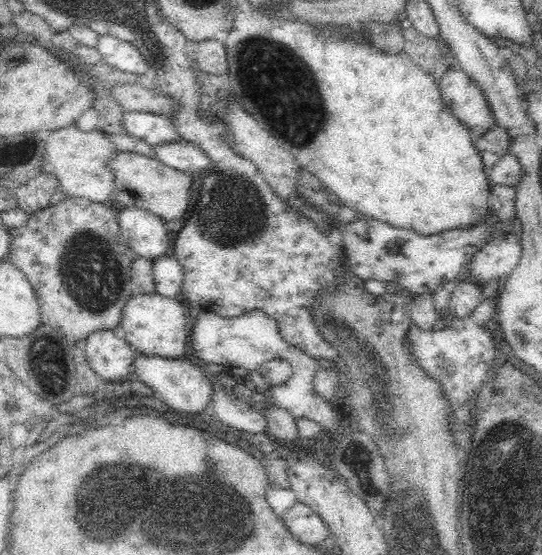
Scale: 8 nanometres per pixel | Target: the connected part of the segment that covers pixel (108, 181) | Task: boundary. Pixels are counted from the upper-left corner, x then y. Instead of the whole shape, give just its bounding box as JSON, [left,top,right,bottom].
[40,125,118,204]

